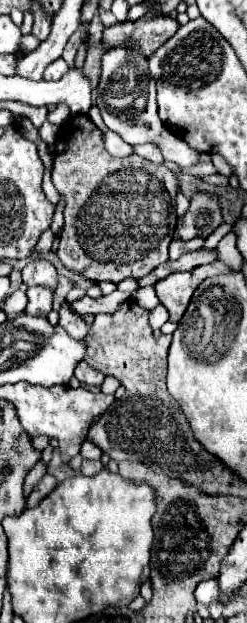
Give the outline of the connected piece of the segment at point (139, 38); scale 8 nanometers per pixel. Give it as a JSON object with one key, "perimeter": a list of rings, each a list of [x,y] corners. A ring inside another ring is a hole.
{"perimeter":[[[170,16],[140,18],[134,24],[120,22],[120,24],[104,30],[100,44],[106,50],[118,48],[120,44],[128,46],[128,48],[138,46],[138,52],[142,52],[142,56],[148,58],[150,52],[154,52],[154,48],[162,46],[168,38],[172,38],[178,28],[180,28],[178,20],[172,20]]]}

